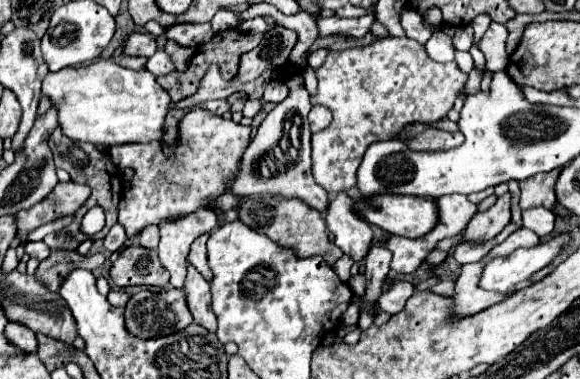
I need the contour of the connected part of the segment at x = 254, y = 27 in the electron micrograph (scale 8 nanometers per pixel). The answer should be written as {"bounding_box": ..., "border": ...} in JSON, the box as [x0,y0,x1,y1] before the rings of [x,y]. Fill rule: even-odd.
{"bounding_box":[239,17,276,33],"border":[[[253,17],[253,19],[247,19],[247,21],[243,21],[241,25],[239,25],[239,29],[241,31],[245,31],[245,33],[262,33],[269,31],[272,29],[276,23],[272,25],[268,25],[263,21],[263,17]]]}

